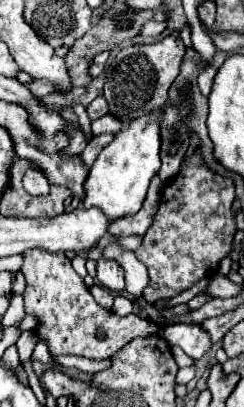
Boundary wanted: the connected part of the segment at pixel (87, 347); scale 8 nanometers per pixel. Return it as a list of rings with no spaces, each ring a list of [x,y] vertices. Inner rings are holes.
[[[33,249],[23,253],[21,273],[25,275],[27,287],[23,291],[25,297],[25,313],[35,315],[39,325],[35,327],[37,339],[45,339],[49,351],[53,355],[79,355],[87,359],[109,359],[125,347],[135,337],[149,337],[159,331],[149,319],[141,315],[119,317],[113,311],[99,307],[85,287],[83,279],[71,267],[71,261],[65,253],[49,253],[41,249]],[[103,329],[105,339],[97,339],[95,331]]]

